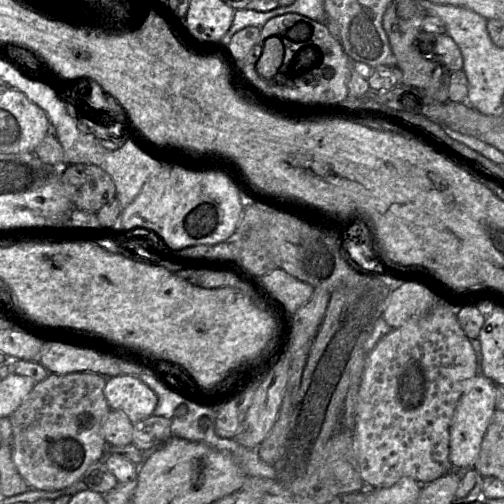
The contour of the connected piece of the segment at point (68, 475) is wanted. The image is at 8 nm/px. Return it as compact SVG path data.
M93 372L49 373L44 380L36 382L10 415L13 462L19 475L32 489L56 491L67 488L79 481L90 465L103 460L108 445L102 426L110 411L104 396L105 383L105 377Z

